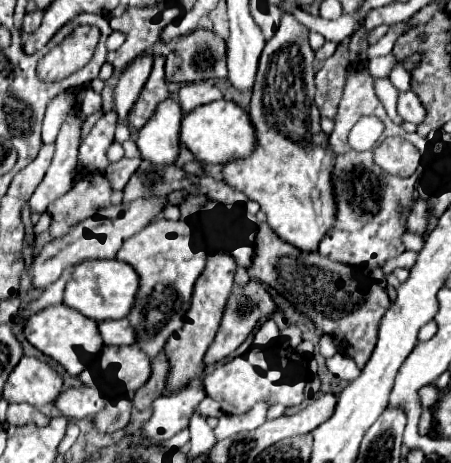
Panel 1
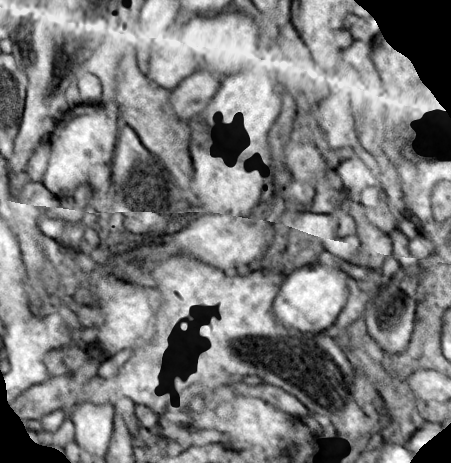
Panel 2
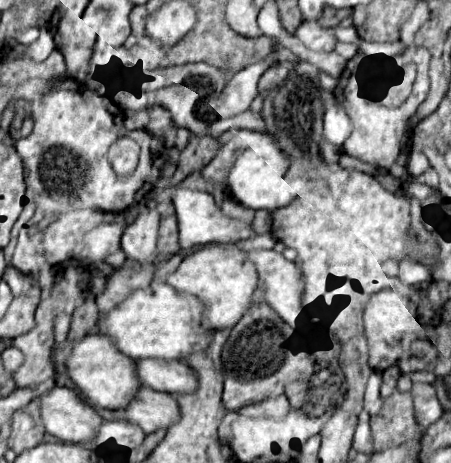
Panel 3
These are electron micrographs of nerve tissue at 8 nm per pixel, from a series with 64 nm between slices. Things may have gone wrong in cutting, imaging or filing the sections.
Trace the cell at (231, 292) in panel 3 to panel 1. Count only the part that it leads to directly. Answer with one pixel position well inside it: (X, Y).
(169, 255)

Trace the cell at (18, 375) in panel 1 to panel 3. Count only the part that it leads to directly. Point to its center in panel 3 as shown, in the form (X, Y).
(66, 417)

